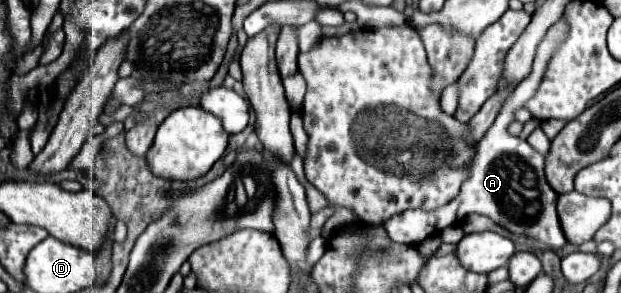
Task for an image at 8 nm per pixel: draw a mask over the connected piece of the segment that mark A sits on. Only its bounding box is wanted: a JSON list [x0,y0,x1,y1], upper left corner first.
[385,16,567,250]

